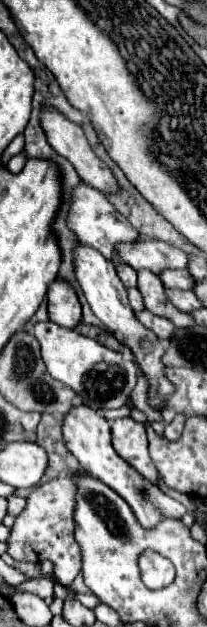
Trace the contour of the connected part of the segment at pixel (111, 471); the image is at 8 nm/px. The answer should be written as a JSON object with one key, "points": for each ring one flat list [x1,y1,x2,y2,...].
{"points":[[85,404,73,406,64,419,62,435,67,449,76,457,80,466,90,476,102,480,116,494,120,494,126,500,126,504,132,508,138,522,146,530,154,528,160,520,166,520,166,518,180,520,186,514,184,504,166,496,156,484,150,484,150,480,142,478,142,474,138,474,130,464,126,464,126,460,122,460,116,454,116,450,112,448,112,442,110,442,110,424,96,410,88,408,88,405]]}

